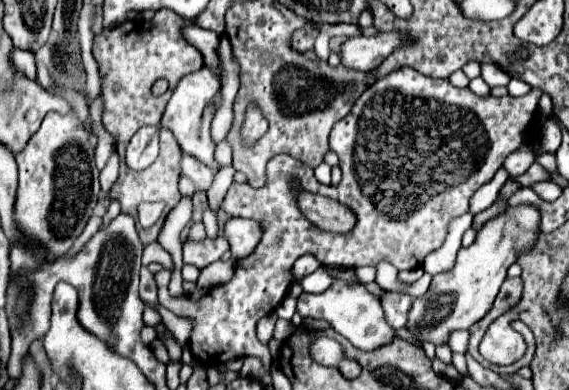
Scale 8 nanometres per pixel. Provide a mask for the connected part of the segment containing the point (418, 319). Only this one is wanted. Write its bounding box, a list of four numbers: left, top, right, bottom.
[409,207,539,345]

